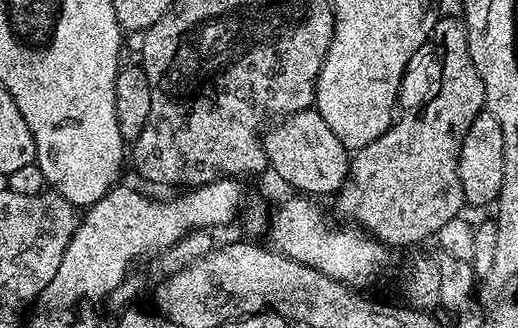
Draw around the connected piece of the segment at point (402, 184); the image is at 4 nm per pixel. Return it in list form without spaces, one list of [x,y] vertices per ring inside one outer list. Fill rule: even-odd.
[[[454,16],[439,18],[430,31],[430,48],[422,44],[420,50],[412,54],[406,75],[402,77],[398,109],[389,130],[353,153],[350,174],[336,193],[341,219],[353,222],[387,246],[395,244],[398,248],[410,248],[429,236],[430,239],[437,237],[440,226],[452,222],[464,208],[458,155],[472,122],[484,111],[486,99],[484,82],[480,82],[476,66],[472,66],[472,54],[468,54],[466,21]]]

